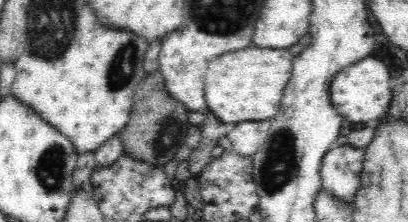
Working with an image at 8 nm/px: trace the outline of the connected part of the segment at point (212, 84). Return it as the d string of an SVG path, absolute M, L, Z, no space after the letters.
M243 48L221 54L208 62L204 80L206 107L223 123L272 120L280 112L284 90L292 75L293 60L294 56L289 50L269 50L269 48Z

